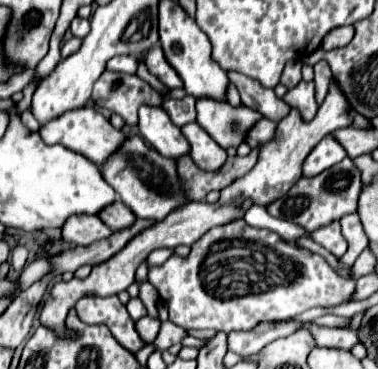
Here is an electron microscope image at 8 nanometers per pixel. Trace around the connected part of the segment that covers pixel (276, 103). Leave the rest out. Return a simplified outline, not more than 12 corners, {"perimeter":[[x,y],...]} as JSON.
{"perimeter":[[229,72],[241,102],[279,122],[291,108],[271,88]]}

